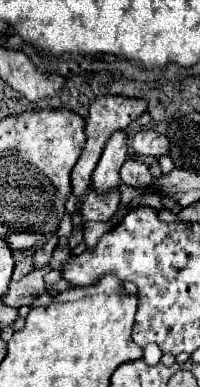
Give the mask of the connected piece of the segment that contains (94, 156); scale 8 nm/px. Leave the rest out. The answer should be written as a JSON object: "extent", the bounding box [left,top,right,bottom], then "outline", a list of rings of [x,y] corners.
{"extent":[71,95,147,199],"outline":[[[101,95],[93,101],[93,105],[89,109],[89,117],[85,119],[85,137],[87,137],[87,141],[85,141],[85,147],[81,151],[79,161],[75,163],[75,167],[71,171],[71,187],[73,187],[73,195],[77,199],[83,197],[83,193],[87,191],[87,187],[91,183],[91,173],[95,171],[97,161],[103,153],[105,139],[109,139],[113,131],[129,127],[129,123],[133,119],[137,119],[139,115],[143,115],[145,111],[147,111],[147,101],[145,99],[131,99],[131,97],[121,97],[121,95]]]}

